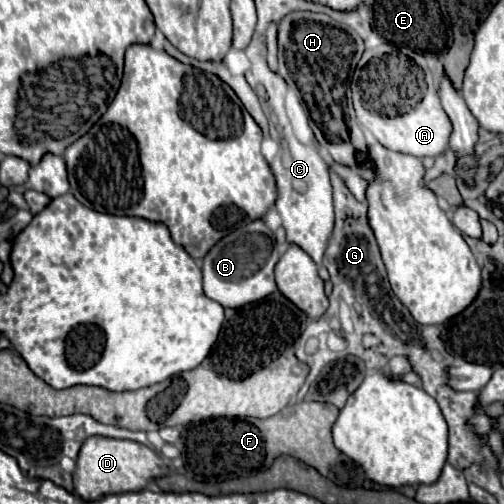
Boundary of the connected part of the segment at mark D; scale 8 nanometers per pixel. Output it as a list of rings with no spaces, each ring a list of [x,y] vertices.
[[[93,435],[85,439],[85,443],[79,449],[73,471],[73,485],[79,497],[83,497],[85,501],[95,501],[109,493],[139,491],[147,485],[147,481],[155,477],[163,477],[167,473],[169,473],[167,463],[151,447],[129,439],[111,439],[111,437]]]

